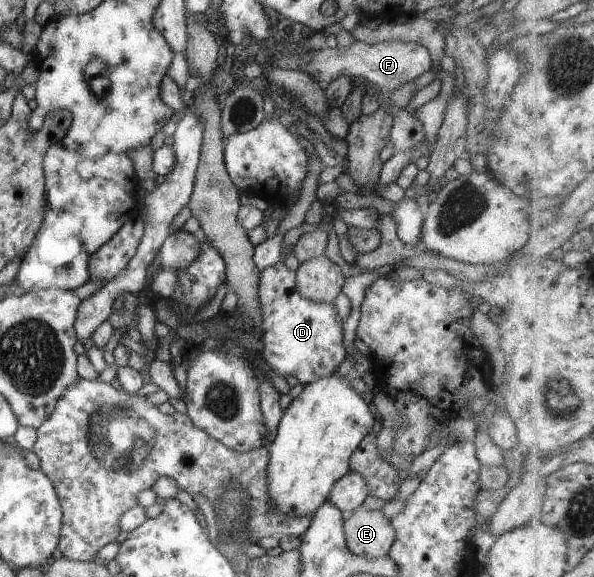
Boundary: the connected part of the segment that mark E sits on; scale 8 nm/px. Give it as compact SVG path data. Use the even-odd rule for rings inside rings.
M355 510L343 520L342 530L346 548L367 559L388 555L395 539L390 521L379 510Z

